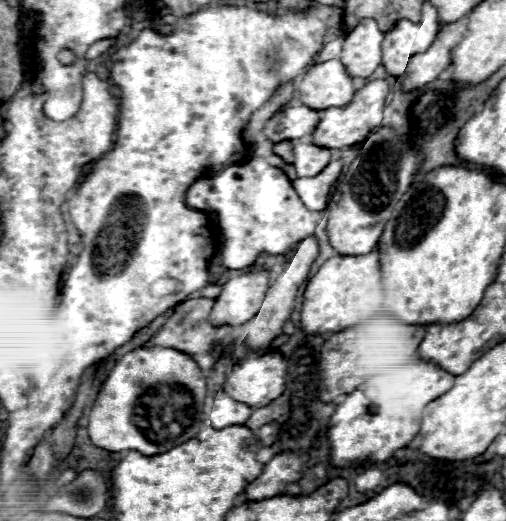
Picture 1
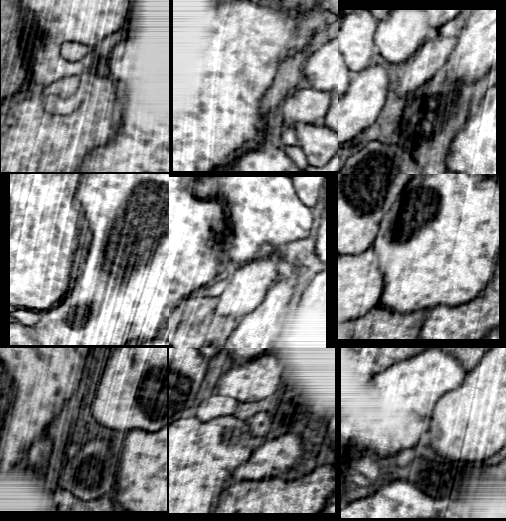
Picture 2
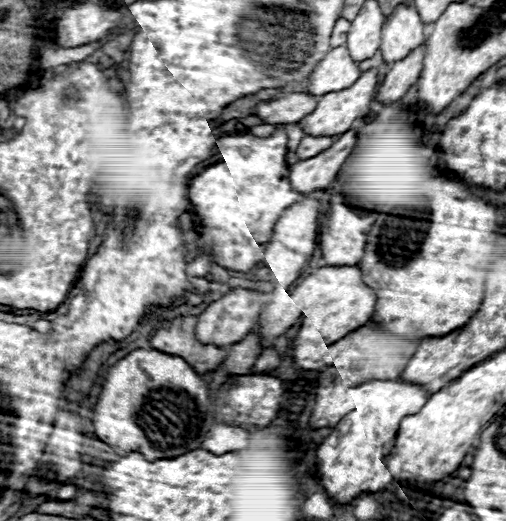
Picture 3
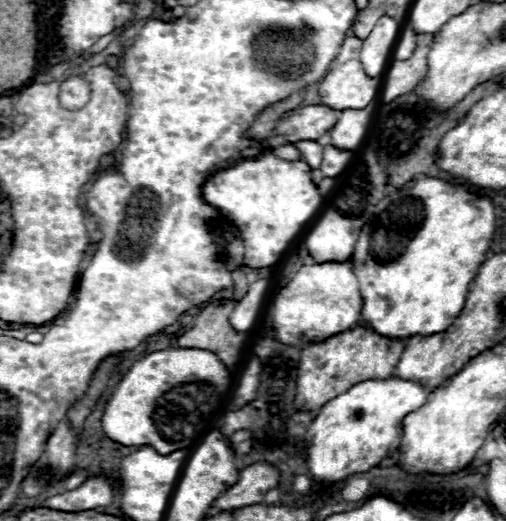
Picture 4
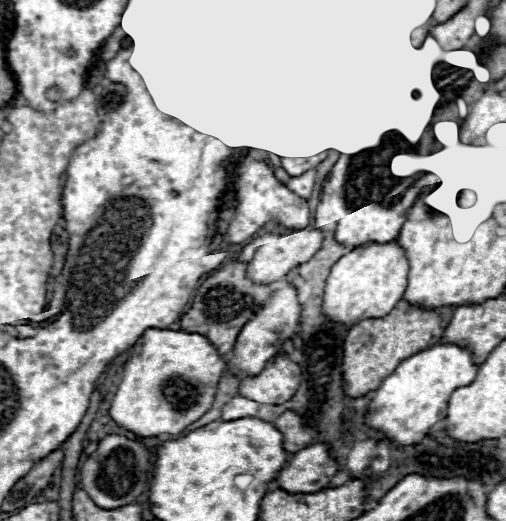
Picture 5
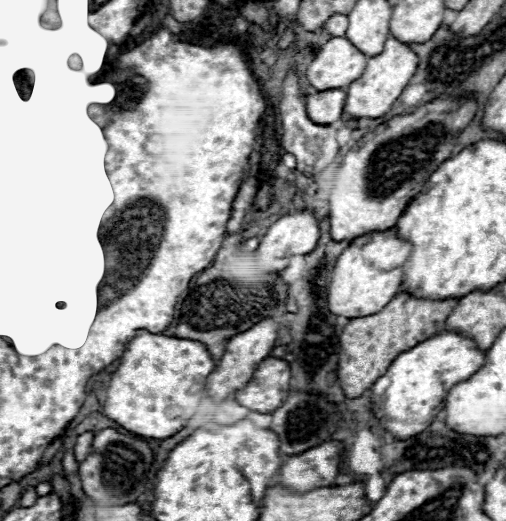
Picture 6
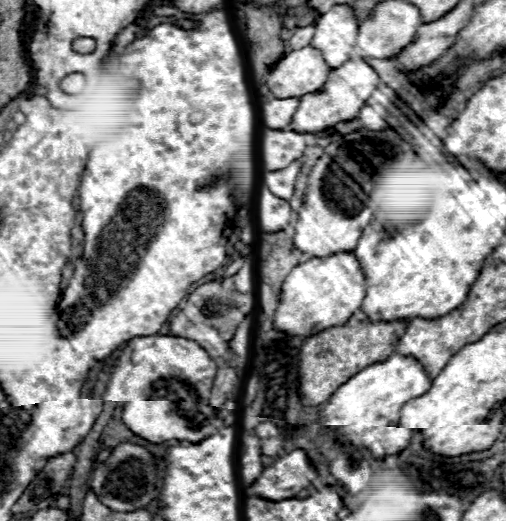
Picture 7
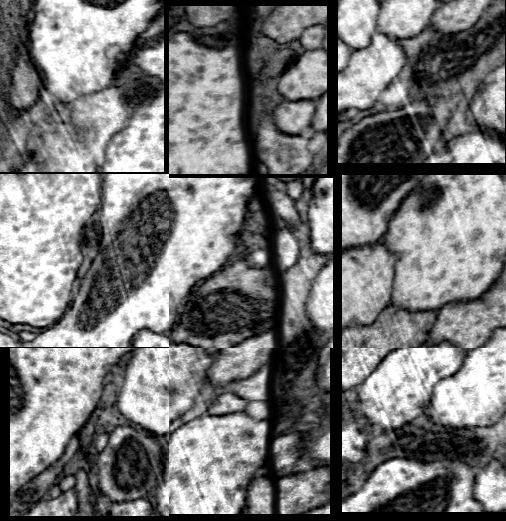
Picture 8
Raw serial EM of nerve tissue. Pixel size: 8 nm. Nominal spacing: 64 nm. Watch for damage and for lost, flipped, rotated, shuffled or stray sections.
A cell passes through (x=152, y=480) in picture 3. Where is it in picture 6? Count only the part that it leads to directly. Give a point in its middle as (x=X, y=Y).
(x=213, y=484)

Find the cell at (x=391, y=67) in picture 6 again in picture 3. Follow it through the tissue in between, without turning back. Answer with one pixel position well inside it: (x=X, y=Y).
(x=335, y=113)

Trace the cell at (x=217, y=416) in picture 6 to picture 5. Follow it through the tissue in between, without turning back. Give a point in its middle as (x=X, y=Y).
(x=241, y=407)

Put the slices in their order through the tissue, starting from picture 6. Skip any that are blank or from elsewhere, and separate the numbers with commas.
6, 8, 5, 7, 2, 1, 4, 3

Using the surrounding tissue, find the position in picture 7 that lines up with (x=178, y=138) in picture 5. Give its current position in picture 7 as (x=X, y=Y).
(x=195, y=132)

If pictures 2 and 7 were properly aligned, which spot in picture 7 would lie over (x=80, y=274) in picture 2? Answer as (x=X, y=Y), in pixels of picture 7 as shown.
(x=71, y=281)

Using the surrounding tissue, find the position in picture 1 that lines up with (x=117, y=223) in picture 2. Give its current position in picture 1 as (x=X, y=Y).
(x=99, y=237)

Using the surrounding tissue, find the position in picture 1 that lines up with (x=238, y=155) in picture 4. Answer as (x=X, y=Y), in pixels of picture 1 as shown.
(x=222, y=160)

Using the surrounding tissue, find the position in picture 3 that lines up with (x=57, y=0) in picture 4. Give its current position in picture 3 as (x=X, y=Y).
(x=49, y=2)

